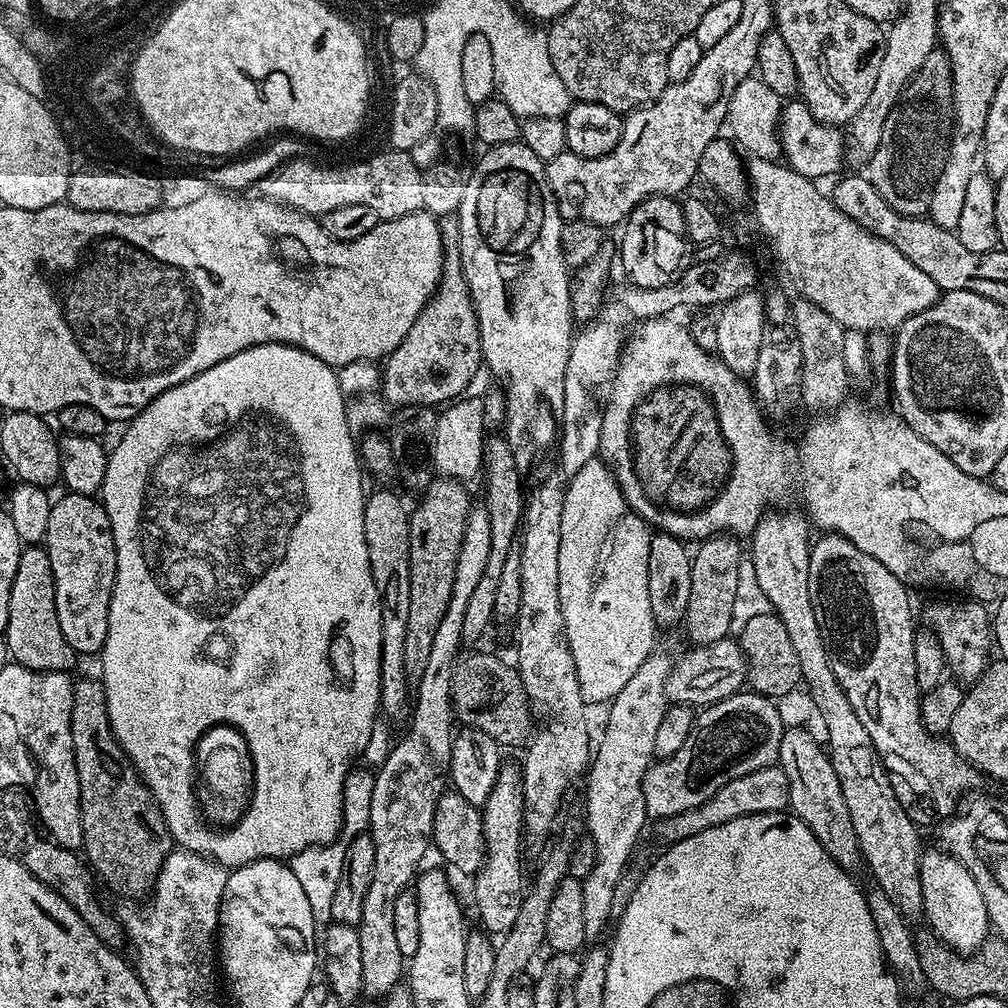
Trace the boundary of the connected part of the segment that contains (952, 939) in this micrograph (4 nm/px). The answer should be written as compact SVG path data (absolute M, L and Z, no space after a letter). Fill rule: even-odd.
M939 847L921 851L920 854L920 881L922 882L922 902L924 910L923 919L928 919L927 927L948 948L953 948L958 953L967 954L976 951L990 936L990 921L988 907L982 898L982 890L978 890L978 882L960 862Z

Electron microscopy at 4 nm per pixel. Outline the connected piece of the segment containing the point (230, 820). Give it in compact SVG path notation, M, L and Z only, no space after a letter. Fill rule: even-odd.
M218 724L196 744L194 760L198 765L196 798L204 819L214 828L231 828L244 817L252 801L254 769L246 738L231 724Z

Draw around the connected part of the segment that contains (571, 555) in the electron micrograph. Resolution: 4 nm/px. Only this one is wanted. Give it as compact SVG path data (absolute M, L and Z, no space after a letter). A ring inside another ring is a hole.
M603 460L586 462L567 481L558 557L558 598L578 686L588 704L611 702L654 651L652 639L658 635L658 629L650 614L650 590L646 582L652 538L649 525L628 505Z

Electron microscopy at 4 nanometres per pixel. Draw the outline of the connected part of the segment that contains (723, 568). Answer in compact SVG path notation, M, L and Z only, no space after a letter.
M731 534L709 536L692 552L690 570L690 603L686 605L686 614L682 628L688 631L693 645L716 643L732 632L734 600L738 591L738 566L742 559L741 541Z

